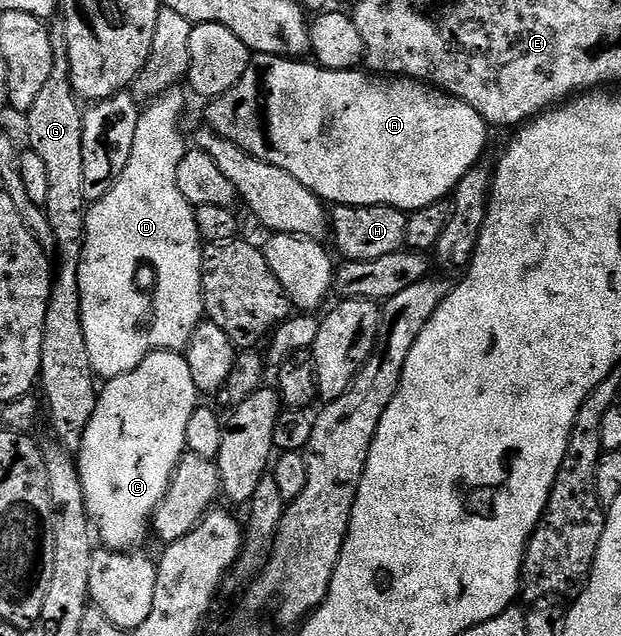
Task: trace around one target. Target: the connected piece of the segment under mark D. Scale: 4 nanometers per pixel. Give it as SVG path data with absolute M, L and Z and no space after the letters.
M157 96L146 110L138 113L135 134L112 186L83 214L83 237L79 242L81 259L75 262L77 298L81 301L86 358L90 371L101 380L131 372L148 354L157 350L182 351L188 345L190 335L203 321L203 240L195 224L194 207L175 184L177 165L187 153L187 145L177 131L181 102L177 98L161 97L165 96Z

